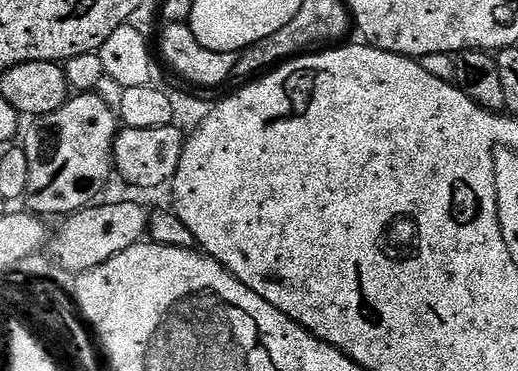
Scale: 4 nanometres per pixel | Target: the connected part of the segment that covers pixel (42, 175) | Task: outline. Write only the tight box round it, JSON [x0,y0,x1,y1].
[21,94,117,218]

